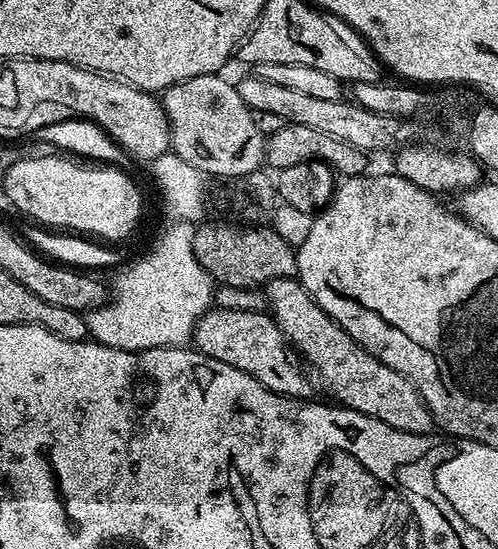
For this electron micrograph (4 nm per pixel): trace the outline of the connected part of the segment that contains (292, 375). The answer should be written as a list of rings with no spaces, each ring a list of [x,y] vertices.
[[[211,307],[210,311],[199,316],[198,324],[194,327],[192,344],[204,355],[216,358],[228,366],[236,366],[236,370],[244,370],[244,374],[256,378],[256,382],[276,394],[292,396],[296,400],[309,400],[315,395],[315,381],[307,365],[291,348],[289,340],[279,330],[273,316],[265,311],[249,312]]]

